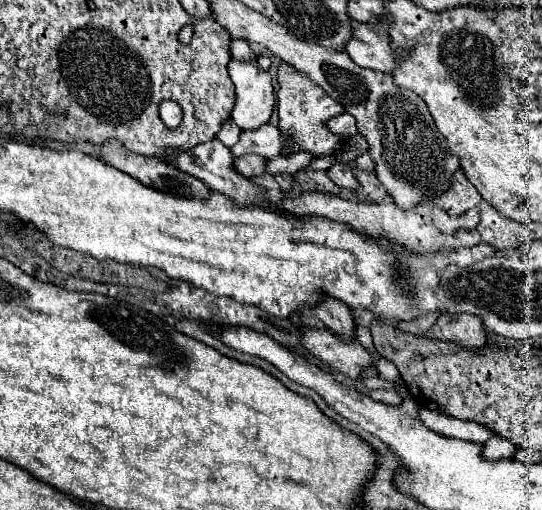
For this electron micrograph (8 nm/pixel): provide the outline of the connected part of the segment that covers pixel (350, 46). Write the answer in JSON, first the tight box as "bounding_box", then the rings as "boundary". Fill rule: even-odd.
{"bounding_box":[346,17,402,73],"boundary":[[[386,17],[376,23],[360,23],[360,27],[354,27],[352,39],[346,43],[346,53],[356,65],[384,73],[392,73],[396,69],[402,57],[396,55],[390,43],[388,27],[390,21]]]}

